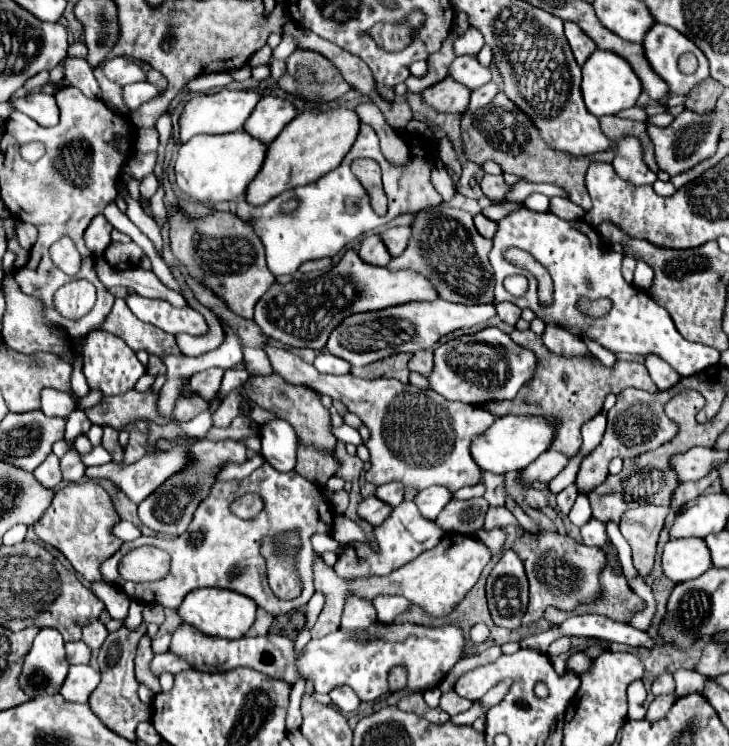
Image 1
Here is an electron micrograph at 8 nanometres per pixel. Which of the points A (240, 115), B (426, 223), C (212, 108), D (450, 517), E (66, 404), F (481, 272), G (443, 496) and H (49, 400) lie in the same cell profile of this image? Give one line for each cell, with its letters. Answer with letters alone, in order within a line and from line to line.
A C
B F
D
E H
G

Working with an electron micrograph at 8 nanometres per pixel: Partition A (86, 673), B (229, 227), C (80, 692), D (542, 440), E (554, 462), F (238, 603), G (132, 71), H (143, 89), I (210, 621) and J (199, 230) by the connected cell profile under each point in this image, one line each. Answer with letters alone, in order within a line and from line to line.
A C
B J
D
E
F I
G
H

